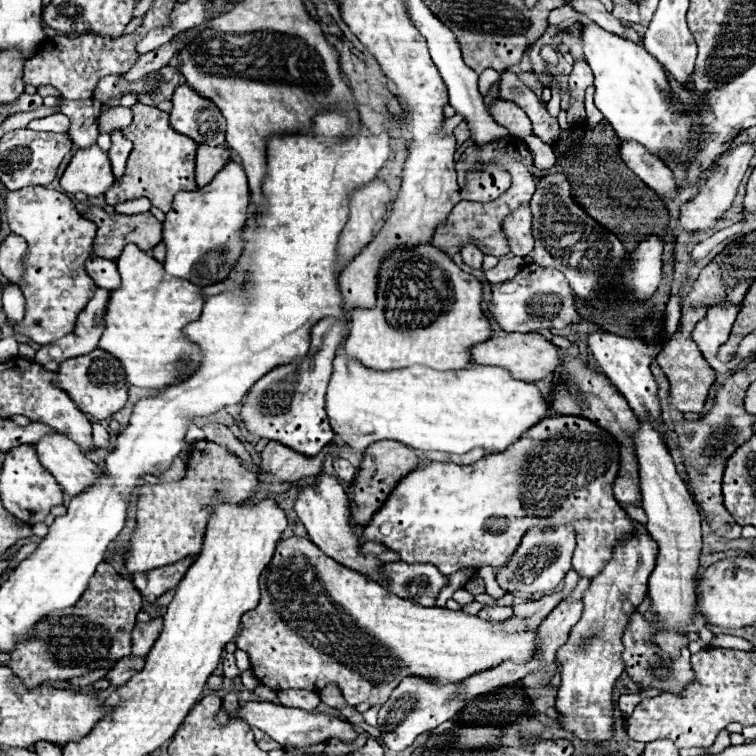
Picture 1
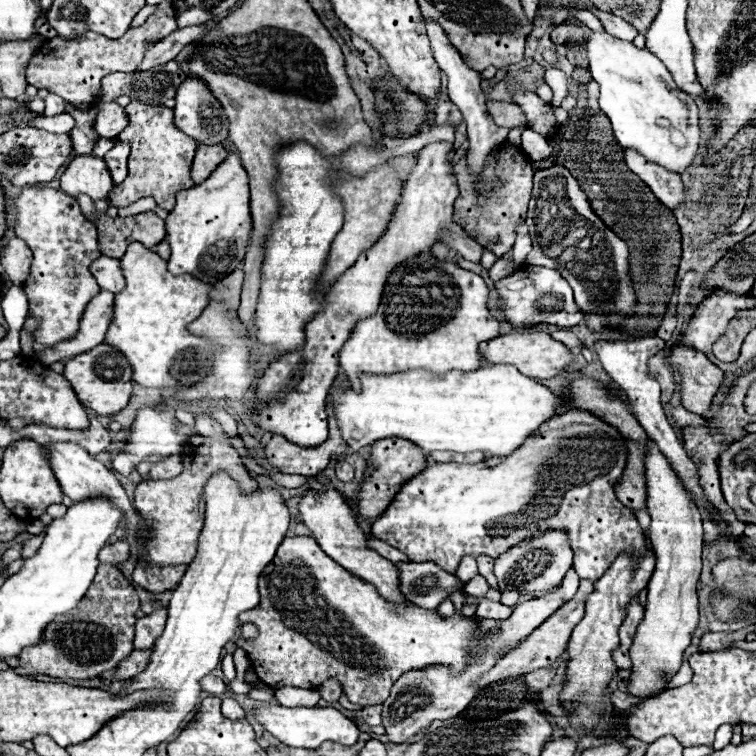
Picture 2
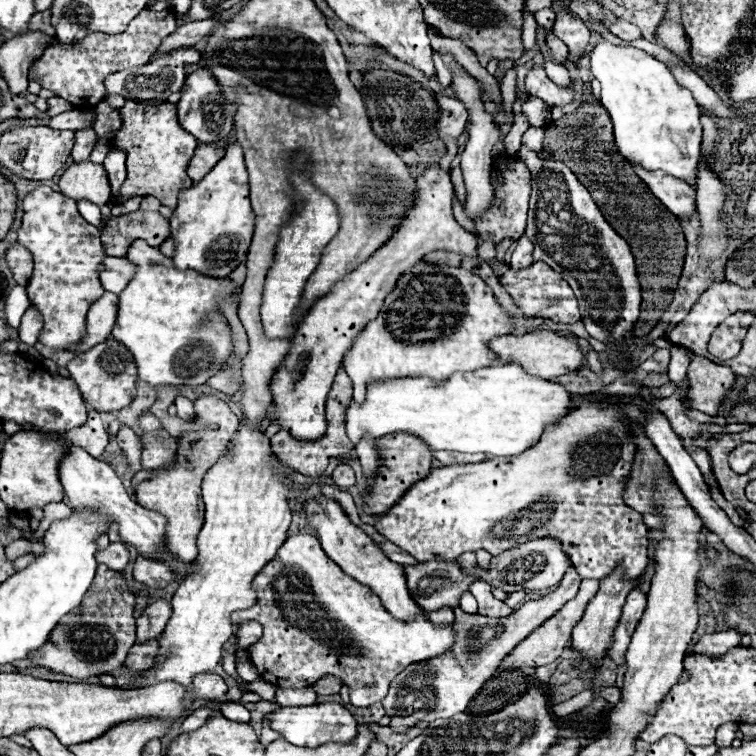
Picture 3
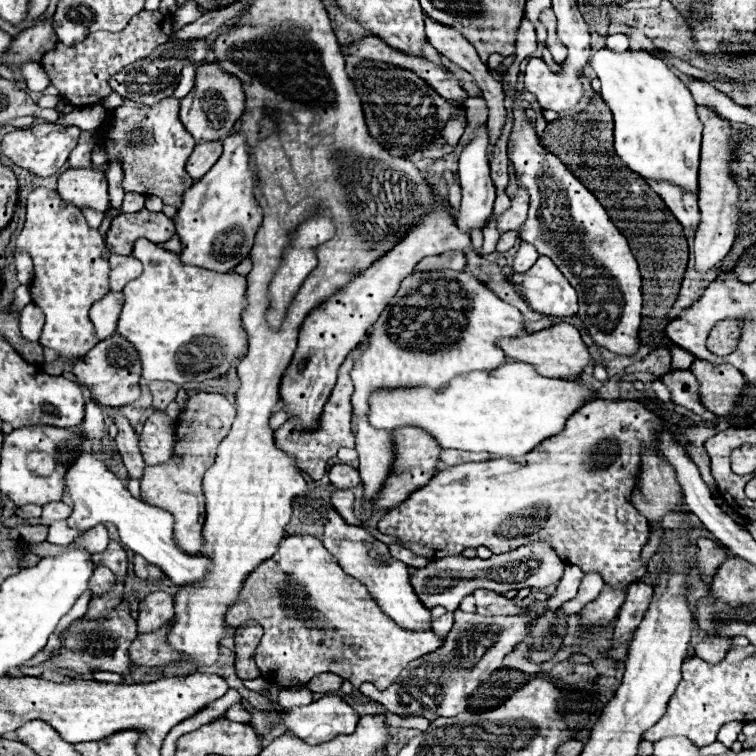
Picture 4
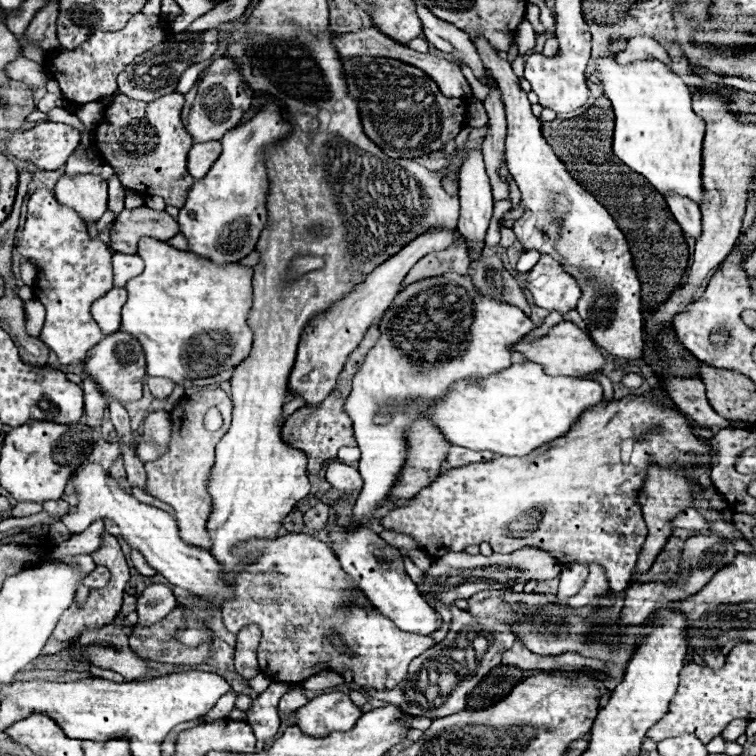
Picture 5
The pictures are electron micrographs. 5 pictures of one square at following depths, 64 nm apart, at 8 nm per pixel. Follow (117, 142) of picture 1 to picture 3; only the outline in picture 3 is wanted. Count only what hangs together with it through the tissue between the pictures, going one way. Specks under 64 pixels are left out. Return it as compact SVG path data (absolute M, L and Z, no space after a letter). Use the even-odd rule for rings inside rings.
M110 150L106 160L104 160L104 168L106 168L108 178L110 178L112 196L116 196L122 182L126 180L126 152L124 150Z

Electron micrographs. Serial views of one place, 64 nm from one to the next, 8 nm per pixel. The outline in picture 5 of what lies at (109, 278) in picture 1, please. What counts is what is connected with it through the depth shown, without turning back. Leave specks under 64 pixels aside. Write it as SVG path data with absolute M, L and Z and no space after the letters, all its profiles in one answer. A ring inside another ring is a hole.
M114 254L112 256L114 266L114 286L122 288L128 280L136 278L144 270L144 262L138 254Z

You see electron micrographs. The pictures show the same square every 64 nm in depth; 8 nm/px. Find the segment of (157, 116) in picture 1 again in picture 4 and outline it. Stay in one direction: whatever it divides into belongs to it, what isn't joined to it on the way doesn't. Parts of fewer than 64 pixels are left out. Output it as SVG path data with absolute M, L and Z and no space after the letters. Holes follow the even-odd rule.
M168 98L152 106L124 100L124 104L114 110L110 126L100 132L100 138L106 144L108 158L122 160L122 188L126 192L160 196L164 204L174 208L180 208L184 190L194 184L194 180L186 174L186 160L196 146L196 140L180 124L178 108L180 102L176 98Z

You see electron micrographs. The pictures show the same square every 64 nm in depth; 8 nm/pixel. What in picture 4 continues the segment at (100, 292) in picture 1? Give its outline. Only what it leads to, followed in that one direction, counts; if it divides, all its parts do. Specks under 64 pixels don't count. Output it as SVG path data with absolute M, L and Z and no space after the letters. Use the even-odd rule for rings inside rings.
M108 292L102 300L94 302L94 306L90 308L90 320L94 324L98 340L106 340L108 336L114 334L122 304L124 304L122 292Z

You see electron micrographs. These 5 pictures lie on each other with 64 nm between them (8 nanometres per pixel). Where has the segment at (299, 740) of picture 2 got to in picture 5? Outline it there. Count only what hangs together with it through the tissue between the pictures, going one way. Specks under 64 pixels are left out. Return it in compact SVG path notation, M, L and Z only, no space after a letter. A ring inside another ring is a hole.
M332 692L310 700L304 708L298 708L292 720L304 734L320 738L332 732L352 730L360 716L362 712L348 694Z

